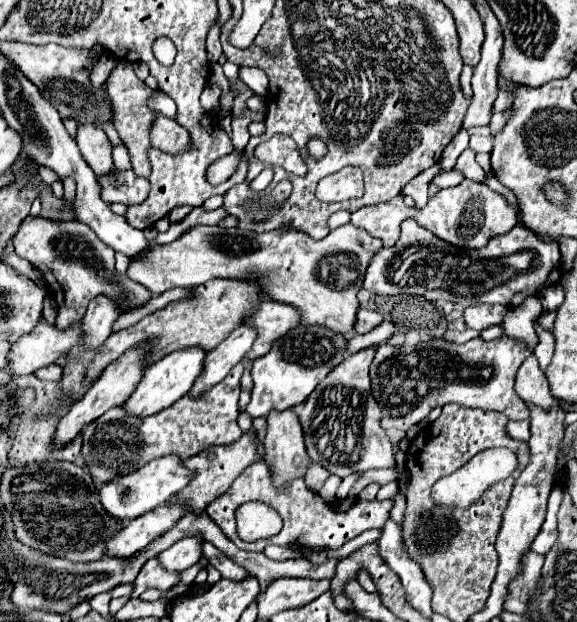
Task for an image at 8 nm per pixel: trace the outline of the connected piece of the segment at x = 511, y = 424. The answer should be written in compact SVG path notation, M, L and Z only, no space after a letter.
M508 420L506 432L510 434L510 438L516 438L516 440L526 442L526 440L528 440L528 436L530 436L530 424L528 424L528 420L522 420L522 422Z

